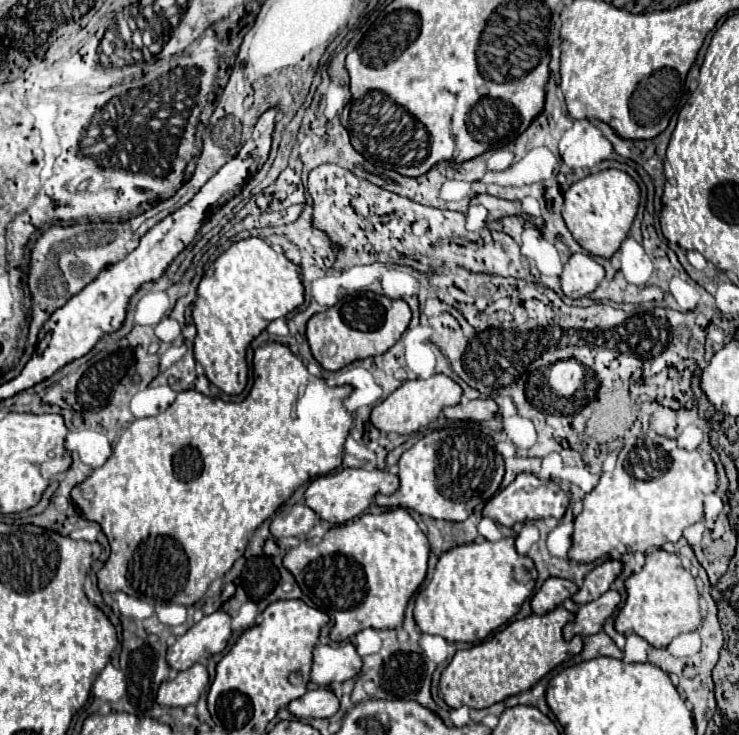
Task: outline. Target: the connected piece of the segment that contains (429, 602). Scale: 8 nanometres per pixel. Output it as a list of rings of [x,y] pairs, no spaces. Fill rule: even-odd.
[[[502,537],[500,541],[482,541],[482,543],[468,543],[460,547],[452,547],[446,551],[434,569],[434,577],[424,591],[418,593],[414,605],[414,619],[422,633],[440,635],[446,641],[464,641],[464,643],[480,643],[492,631],[502,627],[510,621],[522,603],[532,595],[536,583],[536,567],[530,557],[518,555],[514,549],[512,537]]]

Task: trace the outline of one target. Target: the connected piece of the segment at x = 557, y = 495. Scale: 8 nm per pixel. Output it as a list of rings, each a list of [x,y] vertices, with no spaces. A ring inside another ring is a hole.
[[[520,473],[516,479],[504,487],[500,493],[496,493],[486,505],[482,515],[494,519],[500,525],[512,527],[522,521],[532,521],[532,519],[544,519],[544,517],[554,517],[560,519],[568,507],[568,493],[558,487],[554,481],[540,481],[532,473]]]

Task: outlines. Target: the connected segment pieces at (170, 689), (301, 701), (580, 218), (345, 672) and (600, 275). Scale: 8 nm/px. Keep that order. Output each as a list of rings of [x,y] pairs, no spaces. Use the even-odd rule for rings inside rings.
[[[196,663],[186,671],[180,671],[176,679],[164,681],[158,689],[158,703],[164,707],[188,707],[194,705],[208,685],[208,671]]]
[[[314,689],[306,691],[302,697],[294,699],[288,705],[288,711],[298,717],[298,719],[308,719],[308,717],[332,717],[338,711],[338,699],[330,689]]]
[[[606,169],[588,175],[582,181],[576,181],[574,185],[570,185],[568,191],[564,191],[562,217],[568,231],[580,247],[584,247],[588,253],[596,257],[610,259],[630,231],[630,225],[638,211],[638,201],[640,189],[636,181],[624,171]]]
[[[348,643],[344,647],[318,645],[314,649],[314,663],[310,679],[318,687],[328,687],[330,683],[348,681],[360,673],[362,659],[356,653],[354,645]]]
[[[584,253],[570,255],[560,275],[562,291],[570,299],[580,299],[592,293],[602,279],[604,279],[604,269],[590,255]]]

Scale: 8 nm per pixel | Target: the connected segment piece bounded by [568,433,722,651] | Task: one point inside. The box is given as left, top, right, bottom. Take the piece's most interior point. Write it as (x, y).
(656, 490)

